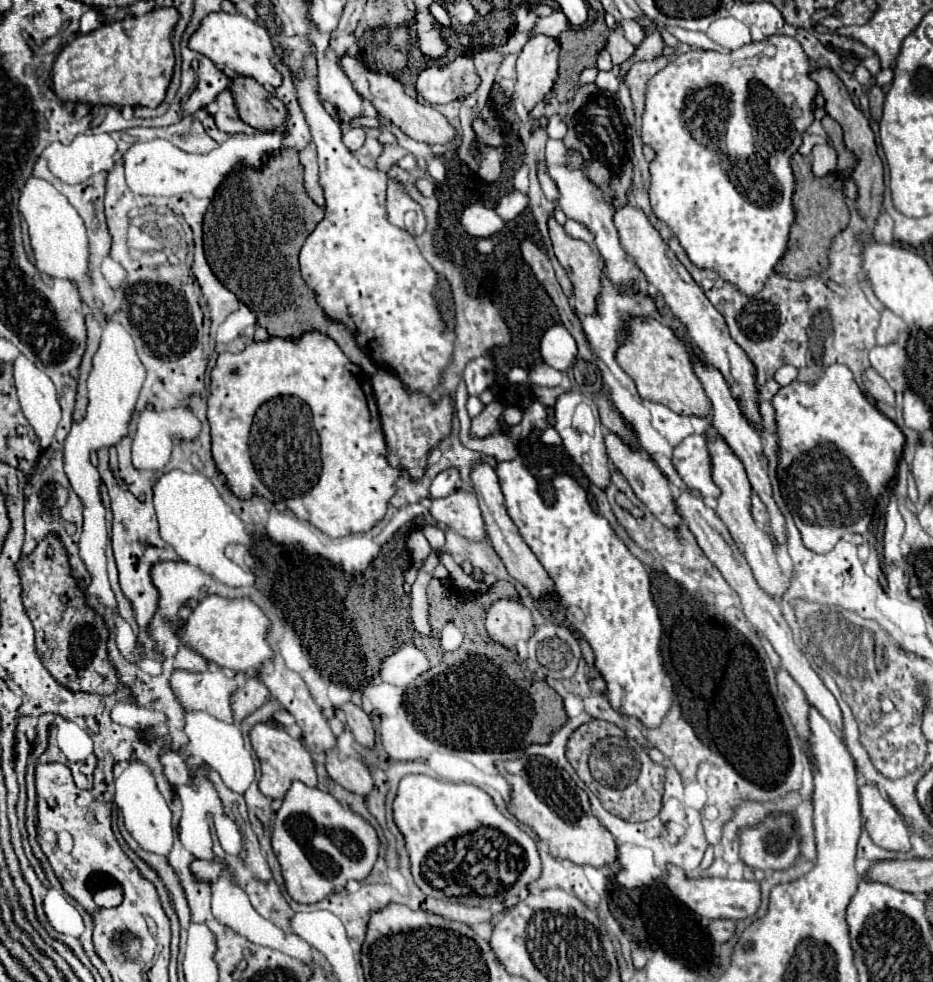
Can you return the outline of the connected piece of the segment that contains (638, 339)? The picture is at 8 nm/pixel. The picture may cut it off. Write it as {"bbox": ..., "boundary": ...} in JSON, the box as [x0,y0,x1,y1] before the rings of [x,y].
{"bbox":[616,317,710,415],"boundary":[[[626,317],[624,329],[626,339],[616,349],[616,361],[634,379],[640,397],[646,401],[662,403],[678,415],[708,415],[710,401],[702,389],[702,383],[692,371],[690,347],[678,341],[672,329],[656,317]]]}

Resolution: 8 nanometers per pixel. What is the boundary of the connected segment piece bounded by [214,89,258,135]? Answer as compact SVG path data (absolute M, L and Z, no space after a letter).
M224 89L216 95L214 103L218 105L218 113L214 115L214 121L216 121L216 127L220 131L226 131L226 133L246 133L246 135L254 135L258 129L246 125L244 121L240 121L238 113L236 113L236 107L234 107L234 99L232 99L232 93L230 89Z

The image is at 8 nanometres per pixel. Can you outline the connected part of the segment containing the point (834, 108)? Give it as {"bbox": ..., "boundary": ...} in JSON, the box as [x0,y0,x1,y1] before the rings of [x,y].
{"bbox":[810,65,884,219],"boundary":[[[816,65],[816,71],[810,73],[810,77],[818,83],[818,89],[822,93],[822,97],[826,99],[826,113],[836,119],[842,129],[844,129],[844,143],[846,143],[846,149],[854,153],[856,157],[856,167],[854,167],[854,173],[852,173],[852,179],[856,181],[858,185],[858,199],[856,199],[856,207],[860,211],[862,217],[866,219],[876,219],[878,211],[880,211],[880,203],[882,203],[882,189],[884,189],[884,183],[882,183],[882,161],[876,153],[876,143],[874,143],[874,133],[868,125],[868,119],[856,109],[856,105],[852,103],[850,99],[850,93],[846,91],[844,83],[840,81],[840,77],[830,69],[830,67],[822,67],[822,65]]]}

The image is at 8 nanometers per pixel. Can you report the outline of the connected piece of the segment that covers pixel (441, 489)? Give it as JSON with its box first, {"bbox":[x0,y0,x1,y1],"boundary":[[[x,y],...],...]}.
{"bbox":[430,469,460,497],"boundary":[[[446,469],[442,471],[430,485],[430,497],[446,497],[446,493],[452,493],[460,485],[460,473],[458,469]]]}

